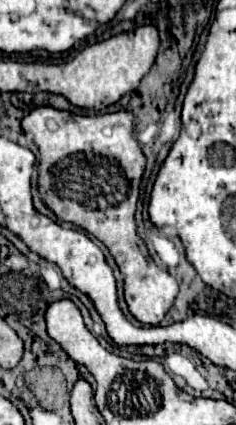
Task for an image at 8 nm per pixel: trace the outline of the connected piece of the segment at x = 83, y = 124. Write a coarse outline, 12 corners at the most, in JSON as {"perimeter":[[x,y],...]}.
{"perimeter":[[133,113],[23,119],[39,193],[107,245],[139,323],[179,285],[147,259]]}

